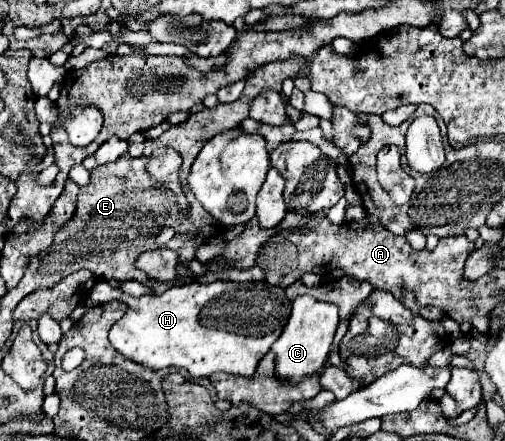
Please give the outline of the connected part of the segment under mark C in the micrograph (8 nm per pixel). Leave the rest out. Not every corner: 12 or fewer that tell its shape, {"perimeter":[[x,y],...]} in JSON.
{"perimeter":[[293,301],[271,347],[275,377],[295,387],[321,371],[337,305]]}

